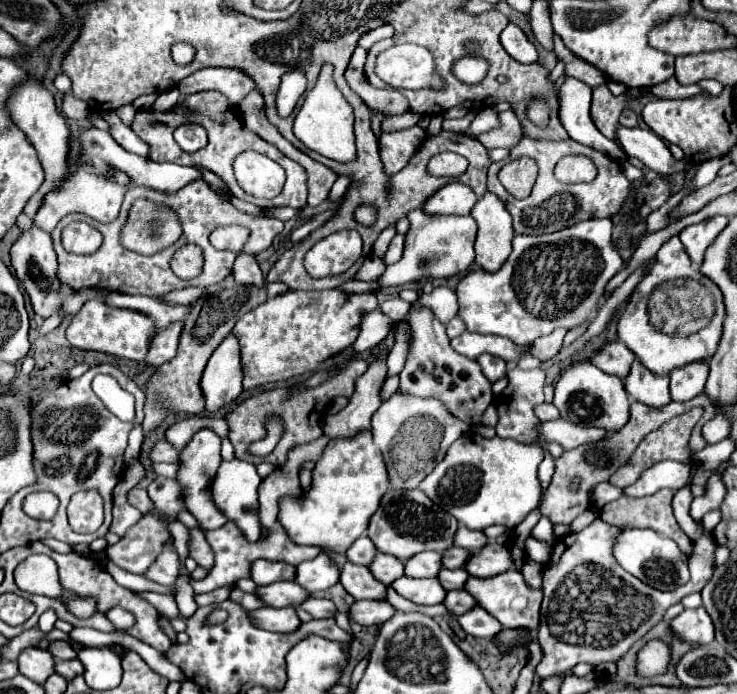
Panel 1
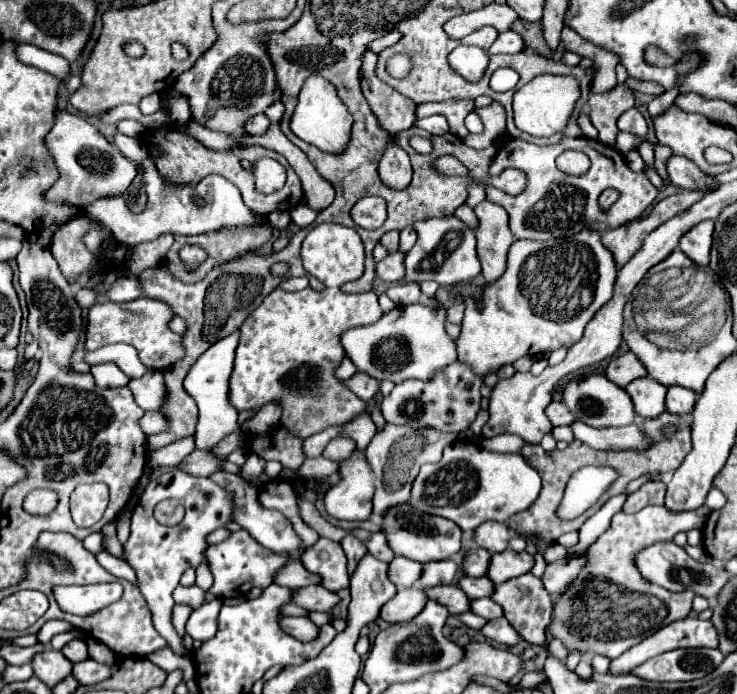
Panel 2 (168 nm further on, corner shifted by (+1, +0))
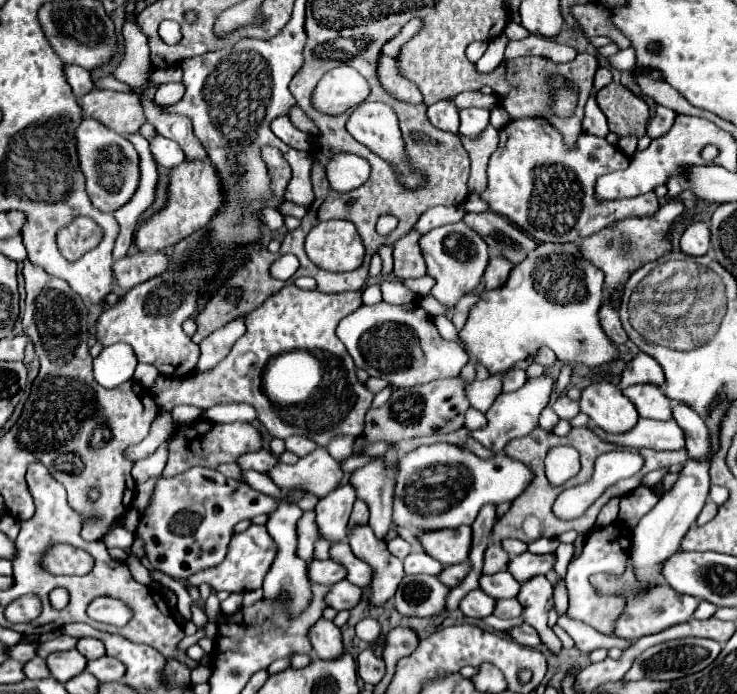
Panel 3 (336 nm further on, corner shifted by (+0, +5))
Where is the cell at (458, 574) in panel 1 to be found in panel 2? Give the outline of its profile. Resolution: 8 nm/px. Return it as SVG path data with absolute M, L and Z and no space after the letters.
M461 577L457 581L459 589L465 591L465 595L469 595L469 599L475 599L475 597L489 597L491 591L493 591L493 583L489 583L489 579L485 577Z

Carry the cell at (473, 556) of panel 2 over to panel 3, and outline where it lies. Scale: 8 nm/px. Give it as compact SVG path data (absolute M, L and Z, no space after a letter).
M490 544L486 554L484 554L484 574L496 574L502 568L506 568L508 562L508 554L500 544Z

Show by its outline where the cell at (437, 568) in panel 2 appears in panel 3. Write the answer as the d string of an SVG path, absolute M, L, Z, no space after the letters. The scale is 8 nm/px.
M462 562L462 564L452 564L452 566L446 566L442 570L442 574L438 574L438 580L450 588L458 586L470 572L470 562Z

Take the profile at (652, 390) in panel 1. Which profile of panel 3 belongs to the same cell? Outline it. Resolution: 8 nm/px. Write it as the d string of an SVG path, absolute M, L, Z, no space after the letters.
M636 384L622 390L626 398L632 400L638 414L650 420L670 420L672 418L672 402L666 398L662 388L650 384Z

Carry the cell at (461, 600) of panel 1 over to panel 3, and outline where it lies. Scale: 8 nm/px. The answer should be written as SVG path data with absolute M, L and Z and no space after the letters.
M510 598L510 600L498 600L496 602L496 610L494 616L498 618L518 618L522 614L522 606L518 600Z

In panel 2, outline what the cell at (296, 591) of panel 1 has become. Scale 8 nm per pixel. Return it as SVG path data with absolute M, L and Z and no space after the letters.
M321 585L293 589L293 605L303 607L307 611L331 611L331 607L337 601L339 601L339 597Z

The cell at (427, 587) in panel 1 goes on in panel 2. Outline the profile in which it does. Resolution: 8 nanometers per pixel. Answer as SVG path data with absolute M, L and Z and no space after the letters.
M453 583L445 585L445 587L429 587L423 591L425 591L427 599L433 599L433 601L439 601L441 605L445 605L451 615L469 611L469 597Z

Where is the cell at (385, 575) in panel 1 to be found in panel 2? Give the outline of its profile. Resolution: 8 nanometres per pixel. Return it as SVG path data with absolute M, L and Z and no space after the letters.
M395 557L389 563L389 579L393 579L393 583L401 589L401 587L411 587L417 583L417 579L421 577L423 565L417 561L411 561L407 557Z

